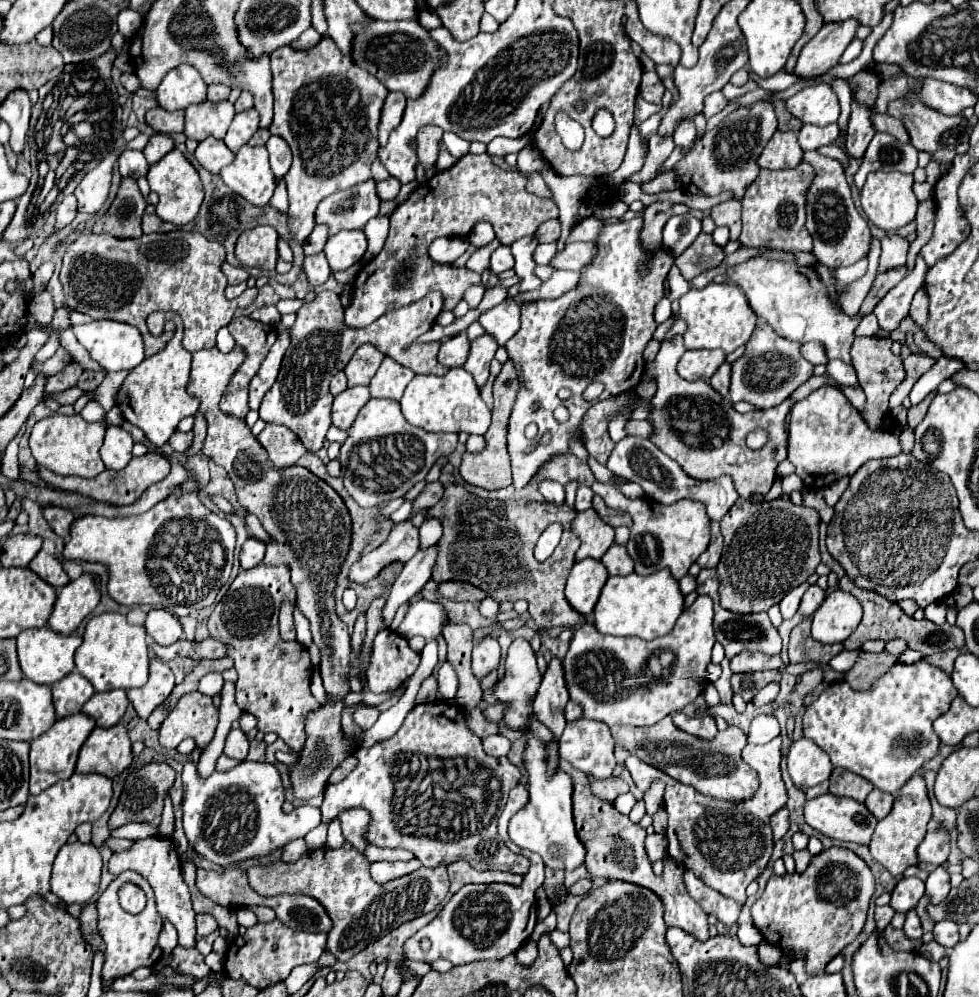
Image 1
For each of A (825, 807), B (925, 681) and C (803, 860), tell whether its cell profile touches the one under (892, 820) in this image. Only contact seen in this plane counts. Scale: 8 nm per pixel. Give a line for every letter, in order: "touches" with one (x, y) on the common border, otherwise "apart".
A: touches (873, 832)
B: touches (905, 782)
C: apart

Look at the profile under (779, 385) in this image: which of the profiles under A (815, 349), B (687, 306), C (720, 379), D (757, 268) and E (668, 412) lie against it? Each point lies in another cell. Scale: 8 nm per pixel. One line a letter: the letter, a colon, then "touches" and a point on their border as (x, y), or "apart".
A: touches (804, 357)
B: touches (751, 334)
C: touches (730, 381)
D: touches (780, 335)
E: touches (773, 406)

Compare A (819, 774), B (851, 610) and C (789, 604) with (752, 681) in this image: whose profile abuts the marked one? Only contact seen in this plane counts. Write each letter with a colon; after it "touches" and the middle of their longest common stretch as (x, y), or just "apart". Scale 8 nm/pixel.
A: apart
B: apart
C: apart

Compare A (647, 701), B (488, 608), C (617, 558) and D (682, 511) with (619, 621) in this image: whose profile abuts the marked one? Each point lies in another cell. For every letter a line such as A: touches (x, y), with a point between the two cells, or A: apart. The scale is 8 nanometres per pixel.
A: touches (634, 635)
B: apart
C: touches (621, 575)
D: touches (656, 571)

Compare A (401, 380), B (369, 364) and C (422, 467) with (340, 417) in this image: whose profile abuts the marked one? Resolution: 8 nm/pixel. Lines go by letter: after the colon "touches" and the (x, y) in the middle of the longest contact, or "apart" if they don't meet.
A: touches (369, 392)
B: touches (358, 385)
C: touches (358, 413)

